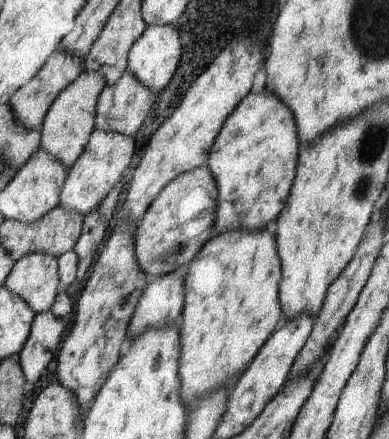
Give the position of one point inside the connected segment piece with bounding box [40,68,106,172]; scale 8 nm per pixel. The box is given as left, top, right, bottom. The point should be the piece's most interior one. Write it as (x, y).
(69, 123)

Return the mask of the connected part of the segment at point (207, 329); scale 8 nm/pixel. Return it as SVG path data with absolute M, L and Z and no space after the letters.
M266 228L256 230L230 230L212 236L192 262L184 278L184 309L180 320L180 399L187 408L204 394L214 392L220 386L229 386L246 370L246 366L258 354L264 342L281 325L283 313L279 300L282 268L276 251L275 234Z

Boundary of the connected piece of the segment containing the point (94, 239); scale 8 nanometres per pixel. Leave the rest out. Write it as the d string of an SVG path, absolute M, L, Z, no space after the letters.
M123 183L114 186L114 190L102 200L100 206L94 208L94 212L83 216L83 226L80 238L74 246L74 252L78 256L78 271L76 272L76 280L65 289L66 294L75 300L75 294L78 294L84 288L84 282L88 278L90 266L94 264L94 256L98 252L98 246L102 244L106 230L110 226L110 220L113 218L114 210L118 206L118 196L123 192Z

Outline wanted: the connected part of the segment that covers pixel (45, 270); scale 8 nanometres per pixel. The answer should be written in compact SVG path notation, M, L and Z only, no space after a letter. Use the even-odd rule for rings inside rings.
M28 254L13 265L4 286L18 294L34 314L48 312L61 287L57 258L50 254Z

